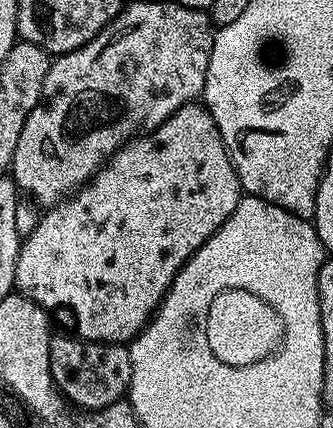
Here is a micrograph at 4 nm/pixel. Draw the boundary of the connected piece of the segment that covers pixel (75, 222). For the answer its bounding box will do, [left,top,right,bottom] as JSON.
[16,103,241,344]

